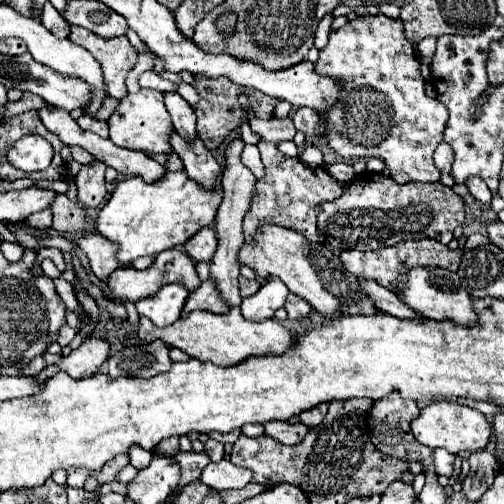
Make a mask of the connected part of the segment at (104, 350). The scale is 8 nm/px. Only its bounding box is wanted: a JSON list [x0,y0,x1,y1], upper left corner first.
[32,336,108,382]

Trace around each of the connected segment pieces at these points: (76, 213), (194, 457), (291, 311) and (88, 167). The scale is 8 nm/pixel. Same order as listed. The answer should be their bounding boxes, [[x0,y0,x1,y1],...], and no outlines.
[[50,194,90,234],[176,452,210,487],[284,294,312,320],[76,160,106,206]]

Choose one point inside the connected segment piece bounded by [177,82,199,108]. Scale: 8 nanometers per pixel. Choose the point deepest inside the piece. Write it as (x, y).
(187, 91)

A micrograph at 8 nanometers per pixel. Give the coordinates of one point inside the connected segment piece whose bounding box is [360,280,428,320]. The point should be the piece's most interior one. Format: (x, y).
(388, 302)

